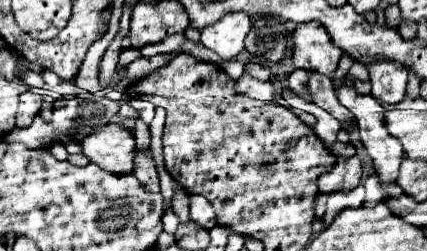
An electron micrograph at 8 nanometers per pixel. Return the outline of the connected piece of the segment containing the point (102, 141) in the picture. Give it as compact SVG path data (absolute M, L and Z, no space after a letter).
M105 125L99 133L93 133L89 137L85 137L81 141L83 145L83 155L87 155L93 163L97 163L101 169L115 173L115 175L131 175L133 173L133 165L135 165L135 139L133 133L121 125Z

